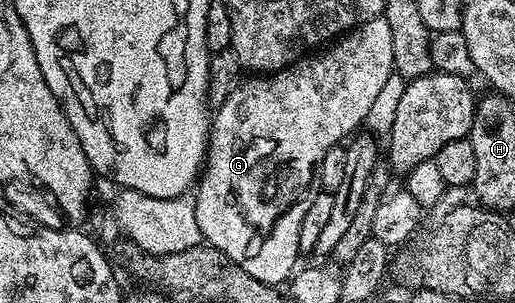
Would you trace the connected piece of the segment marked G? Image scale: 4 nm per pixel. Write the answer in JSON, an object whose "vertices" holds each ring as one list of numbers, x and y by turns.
{"vertices":[[383,16,355,26,333,44,313,56,299,58,282,70,239,81,228,100,213,111,206,161,196,183,198,195,192,198,203,239,240,264,248,276,256,276,256,280,269,286,285,283,295,269,300,224,304,224,304,212,308,212,308,204,314,199,316,171,324,160,324,152,349,139,355,133,353,130,365,123,380,88,394,71,392,28,388,28,388,20]]}

